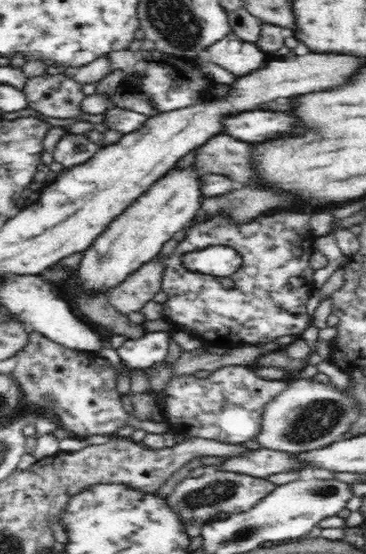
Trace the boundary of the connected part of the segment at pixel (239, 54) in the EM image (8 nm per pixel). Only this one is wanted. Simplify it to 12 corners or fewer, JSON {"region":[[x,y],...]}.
{"region":[[232,32],[207,47],[208,62],[238,77],[260,69],[266,55]]}

